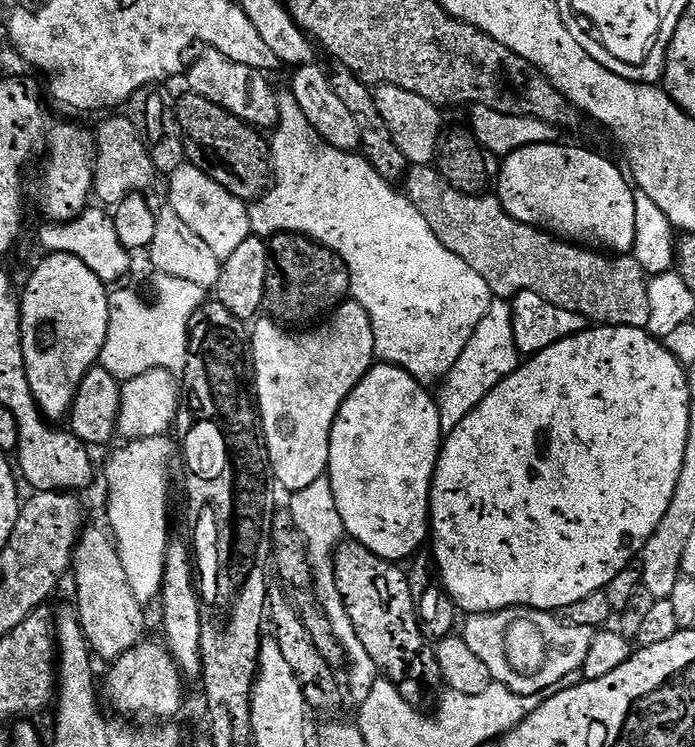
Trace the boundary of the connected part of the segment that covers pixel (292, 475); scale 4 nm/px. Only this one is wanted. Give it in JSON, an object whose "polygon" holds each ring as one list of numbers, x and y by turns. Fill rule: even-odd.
{"polygon":[[355,302,341,303,340,307,335,309,327,317,328,324,321,323,317,332,308,332,312,330,285,330,277,321,271,318,257,319,255,321,256,329,252,332,252,356,250,352,250,364,252,360,252,368,256,371,256,396,254,392,254,400,260,403,260,424,264,427,264,444,268,447,268,456,266,455,266,464,270,469,270,476,277,480,288,494,304,491,310,487,316,480,321,479,322,470,328,466,328,435,332,432,332,422,342,402,354,390,354,386,362,379,372,367,374,363,374,353,372,351,372,326,368,321,368,315,362,310,362,306,358,306]]}

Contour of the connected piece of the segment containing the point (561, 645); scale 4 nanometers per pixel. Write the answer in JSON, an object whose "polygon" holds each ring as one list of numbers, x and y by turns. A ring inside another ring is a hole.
{"polygon":[[529,611,527,614,472,614,467,617,462,631,464,645,482,662,485,673,495,683,509,688,519,696,535,696,555,689,562,682,562,678,579,673,584,665,584,658,592,645,594,635,591,628,578,628,565,624,551,612]]}

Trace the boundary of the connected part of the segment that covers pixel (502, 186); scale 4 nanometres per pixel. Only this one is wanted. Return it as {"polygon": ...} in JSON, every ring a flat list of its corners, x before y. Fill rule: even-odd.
{"polygon":[[529,142,524,148,515,148,507,153,503,160,500,177,494,180,494,195,513,220,528,224,531,228,547,230,551,235,577,246,612,244,623,236,634,236,637,193,625,173,620,173,606,157,596,152,587,152,584,148,567,148,564,144]]}

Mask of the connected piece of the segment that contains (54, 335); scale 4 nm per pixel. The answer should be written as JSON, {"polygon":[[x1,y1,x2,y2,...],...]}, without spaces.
{"polygon":[[54,252,43,257,45,260,33,270,28,276,28,285,24,288,24,293,19,293,18,296,18,313,20,317,20,350,22,358,24,359,24,370,28,385,32,391,32,397,36,399,36,404,40,407,41,413,49,421,60,422,67,417,69,408,72,407,72,399,76,396,76,387,80,384,82,378,87,374,91,368,97,363,100,356,100,350,105,342,105,334,107,332,107,312,108,312,108,297,110,295,109,289,104,285,99,278,97,278,85,264,78,258,74,258,70,254,62,254,61,252]]}

